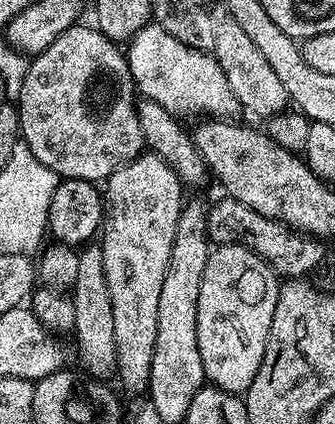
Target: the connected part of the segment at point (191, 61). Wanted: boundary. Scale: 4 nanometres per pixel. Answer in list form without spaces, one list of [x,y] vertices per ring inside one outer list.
[[[148,22],[136,31],[124,54],[137,94],[156,101],[156,105],[168,109],[175,117],[230,117],[239,110],[232,89],[228,89],[228,77],[224,77],[224,69],[220,69],[213,54],[184,45],[184,41],[172,37],[158,23]]]

